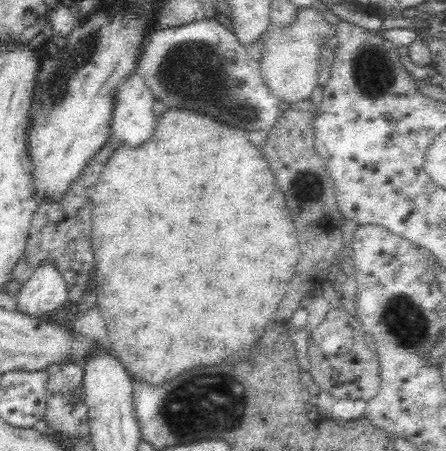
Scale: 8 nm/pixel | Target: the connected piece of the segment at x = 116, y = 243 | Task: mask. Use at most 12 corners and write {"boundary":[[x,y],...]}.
{"boundary":[[168,109],[89,194],[132,380],[251,355],[297,228],[246,132]]}

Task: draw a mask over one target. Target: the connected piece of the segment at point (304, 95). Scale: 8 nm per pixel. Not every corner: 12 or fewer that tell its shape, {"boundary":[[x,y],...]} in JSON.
{"boundary":[[297,7],[259,39],[264,84],[285,106],[318,85],[334,19]]}

